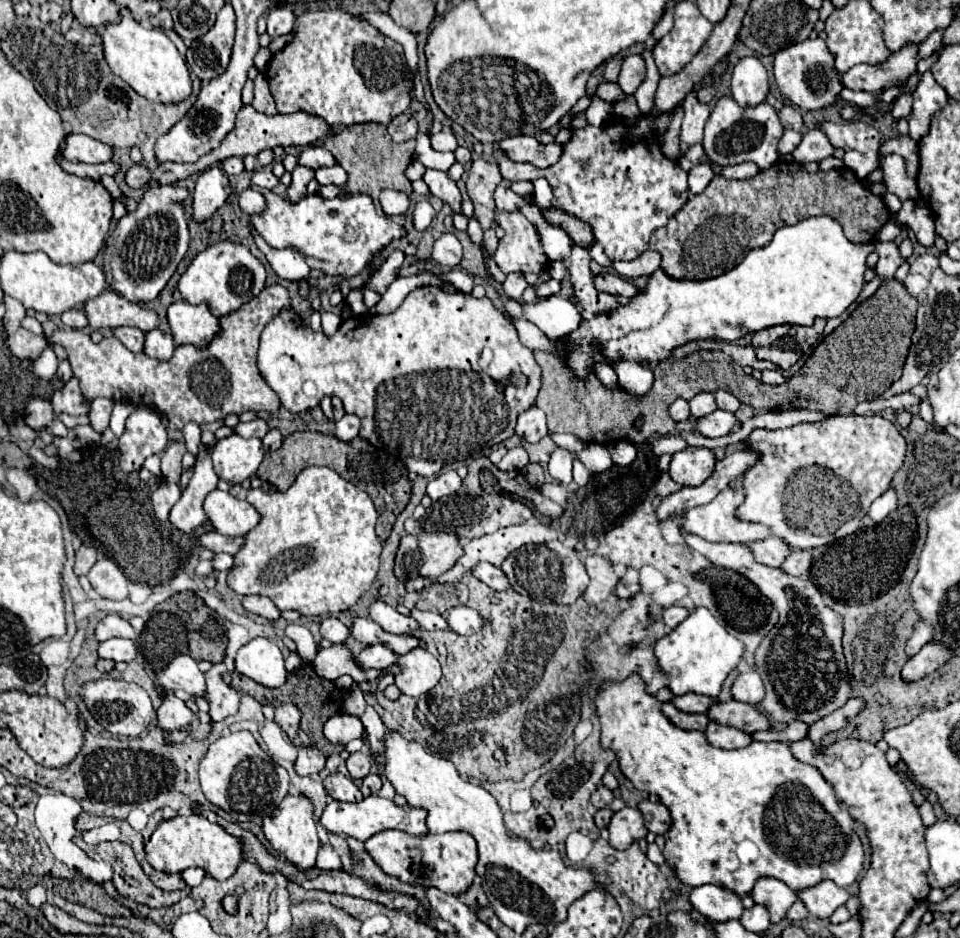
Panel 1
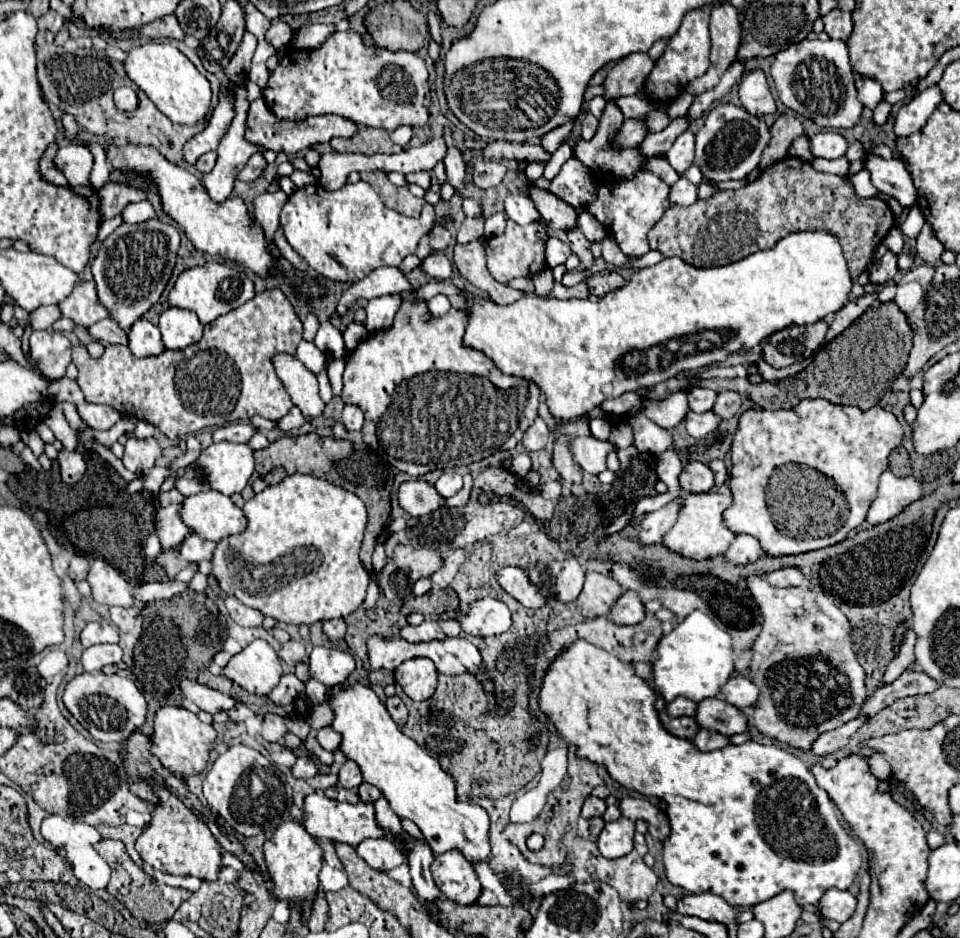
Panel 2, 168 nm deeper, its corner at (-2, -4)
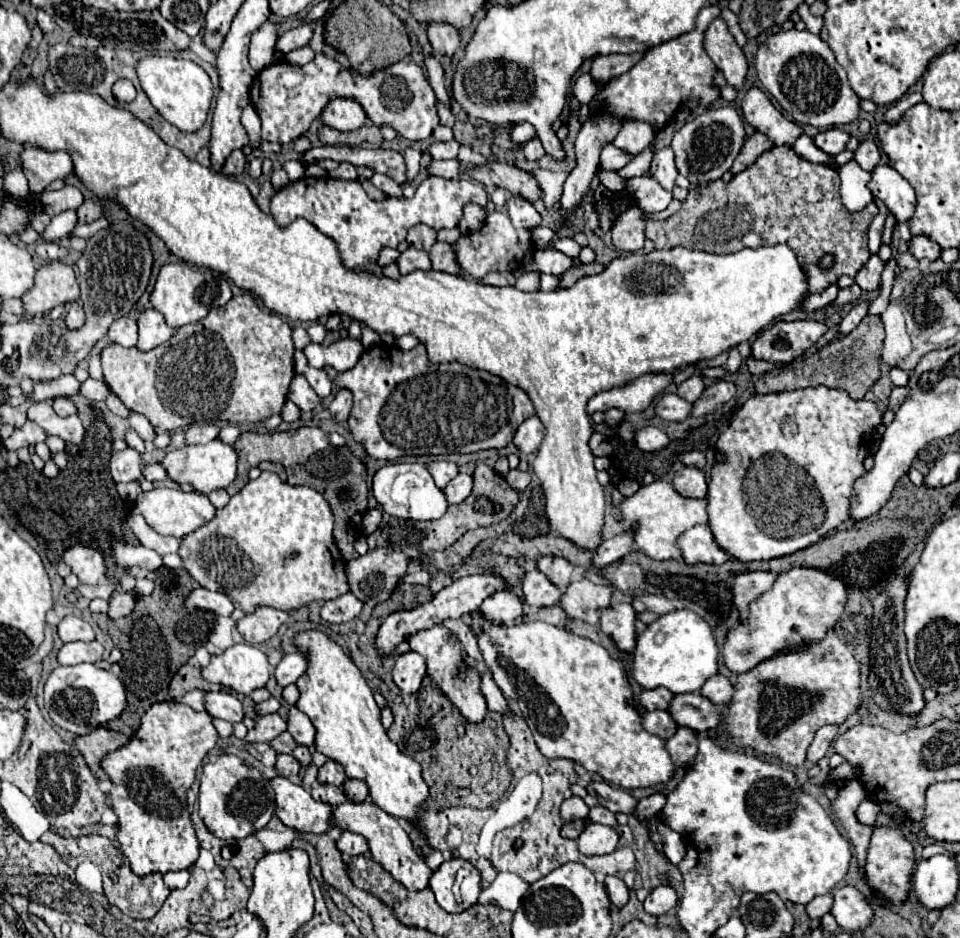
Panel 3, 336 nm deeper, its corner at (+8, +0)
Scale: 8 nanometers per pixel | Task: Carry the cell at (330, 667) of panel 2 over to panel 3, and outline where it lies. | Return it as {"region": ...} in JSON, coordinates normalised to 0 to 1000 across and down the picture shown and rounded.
{"region":[[[303,696],[297,698],[295,705],[286,711],[286,722],[293,732],[307,728],[316,717],[320,715],[320,698],[316,696]]]}

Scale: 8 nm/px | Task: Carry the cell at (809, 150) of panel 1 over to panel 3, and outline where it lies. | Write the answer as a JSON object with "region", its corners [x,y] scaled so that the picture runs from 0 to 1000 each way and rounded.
{"region":[[[866,135],[866,138],[861,138],[861,140],[851,142],[851,144],[847,146],[847,150],[849,150],[849,155],[851,155],[853,159],[857,159],[861,165],[872,165],[872,163],[880,161],[880,155],[882,155],[882,150],[884,150],[884,144],[882,144],[880,140],[876,140],[876,138],[872,138],[872,135]]]}

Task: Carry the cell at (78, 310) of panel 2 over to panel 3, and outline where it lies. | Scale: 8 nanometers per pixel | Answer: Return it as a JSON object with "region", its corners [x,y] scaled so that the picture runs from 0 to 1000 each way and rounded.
{"region":[[[53,280],[49,285],[43,285],[36,295],[36,306],[24,314],[26,327],[39,338],[61,325],[80,321],[84,321],[84,312],[78,289],[66,280]]]}

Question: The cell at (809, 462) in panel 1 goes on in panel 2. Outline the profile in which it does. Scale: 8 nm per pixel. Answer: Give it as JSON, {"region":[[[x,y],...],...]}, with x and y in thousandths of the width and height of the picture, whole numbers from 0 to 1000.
{"region":[[[836,425],[832,432],[828,432],[826,436],[807,436],[807,438],[799,438],[799,436],[780,436],[772,442],[770,447],[770,457],[764,466],[764,498],[761,498],[761,509],[759,509],[759,521],[764,528],[764,538],[753,547],[753,555],[757,560],[759,566],[764,568],[776,568],[782,570],[791,577],[793,585],[797,592],[801,594],[814,594],[814,592],[832,592],[832,590],[843,590],[843,587],[851,587],[851,585],[859,585],[866,583],[874,577],[878,577],[882,572],[884,566],[889,566],[891,562],[895,562],[901,551],[903,551],[903,543],[907,538],[907,534],[914,530],[914,517],[916,517],[916,506],[926,498],[924,487],[926,483],[936,477],[941,470],[941,457],[934,449],[934,445],[911,432],[903,438],[897,438],[895,434],[884,434],[884,432],[872,432],[866,430],[861,425]]]}

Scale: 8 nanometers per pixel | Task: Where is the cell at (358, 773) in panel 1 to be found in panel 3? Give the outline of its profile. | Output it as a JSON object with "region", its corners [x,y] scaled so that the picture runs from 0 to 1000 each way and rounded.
{"region":[[[343,809],[336,818],[332,818],[332,828],[330,828],[332,835],[345,835],[345,837],[355,839],[359,835],[359,830],[361,830],[359,820],[351,811],[345,811]]]}

